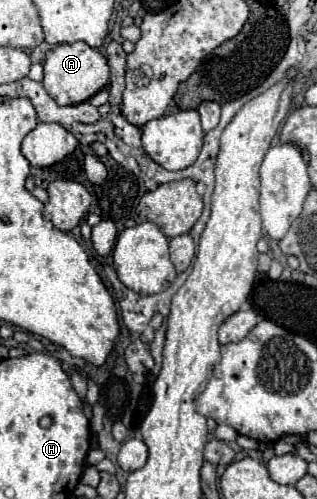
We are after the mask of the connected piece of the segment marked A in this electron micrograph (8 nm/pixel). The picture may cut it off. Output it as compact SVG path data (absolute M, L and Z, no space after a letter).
M86 42L60 44L54 50L46 52L46 58L44 58L44 80L42 80L42 84L44 84L46 92L60 106L86 102L96 92L100 92L102 88L106 88L108 82L110 82L110 68L108 68L106 56L100 50L90 48Z

